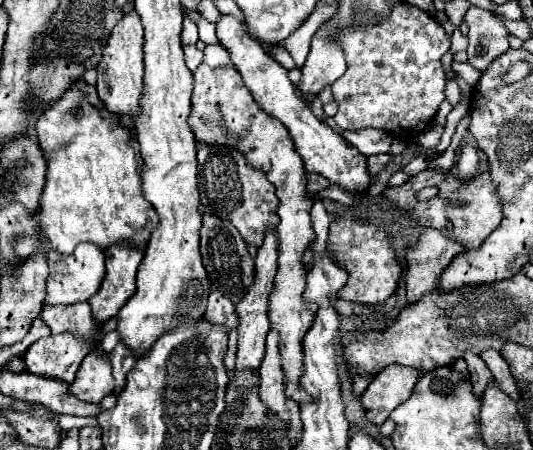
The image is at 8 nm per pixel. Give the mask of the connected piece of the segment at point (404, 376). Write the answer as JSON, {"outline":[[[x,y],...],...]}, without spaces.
{"outline":[[[387,365],[365,389],[361,403],[369,421],[381,425],[389,413],[407,401],[421,377],[421,369],[405,365]]]}

